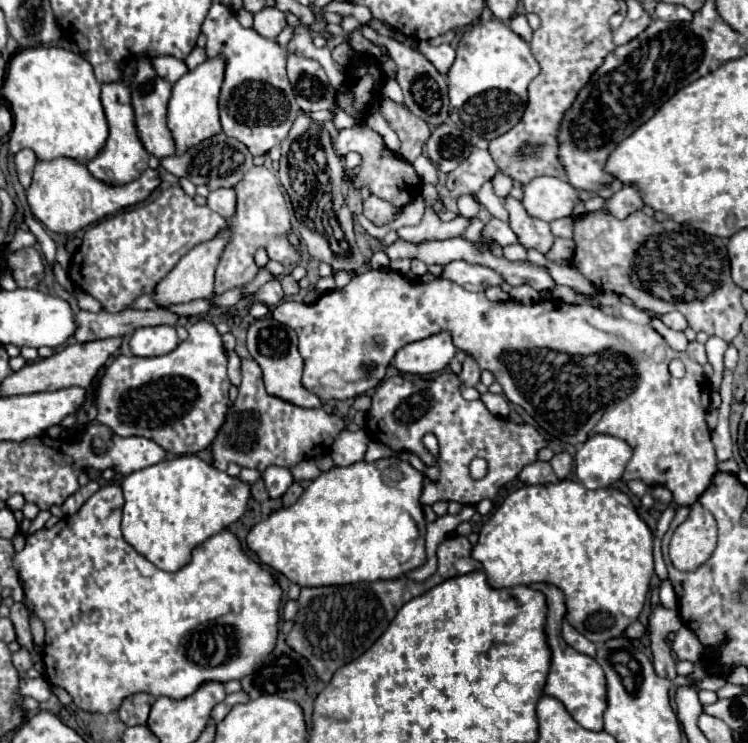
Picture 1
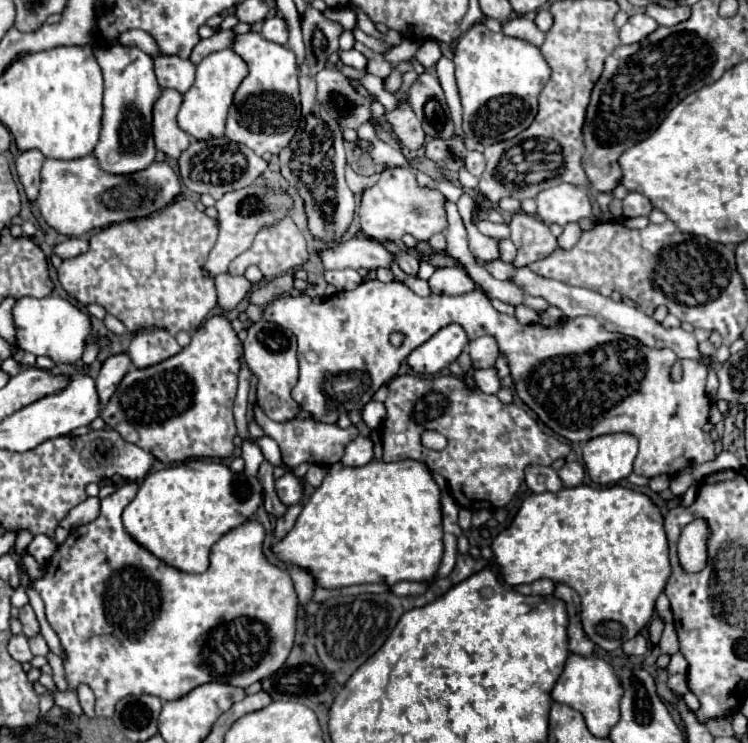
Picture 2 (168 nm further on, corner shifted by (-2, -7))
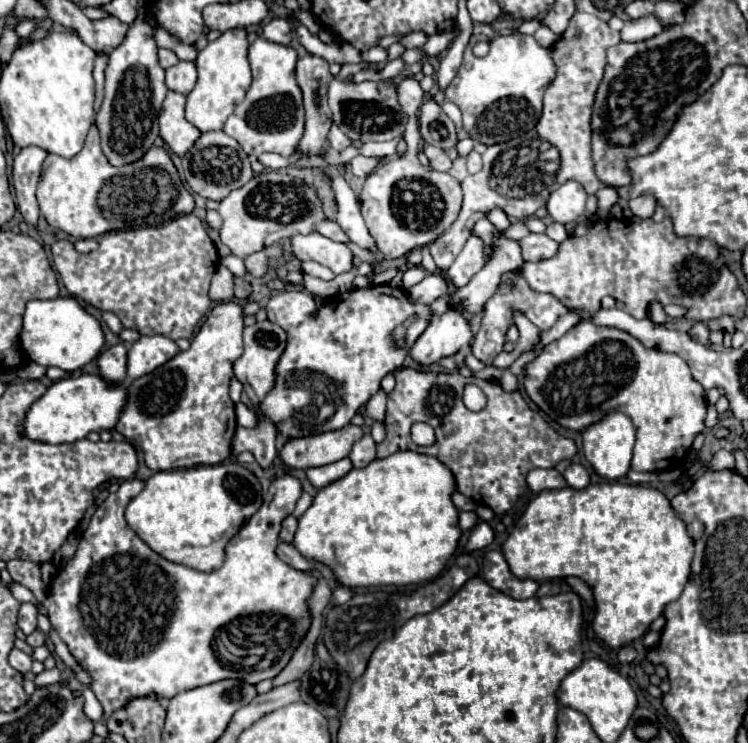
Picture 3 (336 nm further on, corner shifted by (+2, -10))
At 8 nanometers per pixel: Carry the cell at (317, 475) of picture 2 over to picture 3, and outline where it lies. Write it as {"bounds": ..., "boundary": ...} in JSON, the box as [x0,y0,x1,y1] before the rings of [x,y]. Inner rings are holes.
{"bounds":[305,458,353,488],"boundary":[[[343,458],[343,460],[339,460],[339,462],[327,464],[327,466],[309,468],[305,474],[307,474],[309,482],[311,482],[315,488],[323,488],[323,486],[327,486],[327,484],[339,480],[341,476],[345,476],[351,468],[353,468],[351,460],[349,460],[349,458]]]}

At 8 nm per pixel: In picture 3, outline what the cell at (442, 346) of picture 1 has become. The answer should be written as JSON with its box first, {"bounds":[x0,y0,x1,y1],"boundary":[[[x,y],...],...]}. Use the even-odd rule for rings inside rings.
{"bounds":[409,310,473,366],"boundary":[[[449,310],[445,314],[435,314],[427,330],[417,338],[415,346],[409,350],[411,358],[421,366],[431,366],[441,358],[453,356],[463,346],[471,342],[473,334],[469,322],[459,310]]]}

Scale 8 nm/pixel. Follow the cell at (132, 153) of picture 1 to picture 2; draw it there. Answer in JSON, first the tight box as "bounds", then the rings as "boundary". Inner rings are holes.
{"bounds":[95,47,161,173],"boundary":[[[105,47],[97,51],[97,63],[105,79],[103,121],[95,155],[107,173],[135,173],[155,161],[153,143],[153,105],[161,95],[155,77],[153,57],[137,47]]]}

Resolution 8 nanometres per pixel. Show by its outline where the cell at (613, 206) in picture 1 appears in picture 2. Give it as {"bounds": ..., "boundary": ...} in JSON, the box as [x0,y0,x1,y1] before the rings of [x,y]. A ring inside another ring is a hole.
{"bounds":[623,193,653,219],"boundary":[[[629,193],[623,199],[623,217],[625,219],[627,217],[639,217],[639,215],[647,217],[651,213],[651,209],[653,209],[651,201],[645,195],[641,195],[641,193]]]}

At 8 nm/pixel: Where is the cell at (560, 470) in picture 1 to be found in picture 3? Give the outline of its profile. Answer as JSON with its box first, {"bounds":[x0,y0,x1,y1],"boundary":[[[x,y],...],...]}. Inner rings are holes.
{"bounds":[563,464,589,490],"boundary":[[[571,464],[563,472],[563,478],[567,480],[567,486],[571,486],[575,490],[581,490],[581,488],[585,488],[589,484],[589,472],[581,464]]]}

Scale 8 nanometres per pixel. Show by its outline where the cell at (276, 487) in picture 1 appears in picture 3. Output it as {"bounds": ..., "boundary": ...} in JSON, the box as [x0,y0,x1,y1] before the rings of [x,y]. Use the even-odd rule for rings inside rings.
{"bounds":[43,478,315,720],"boundary":[[[275,478],[272,481],[269,487],[272,500],[264,503],[261,510],[255,512],[231,538],[225,548],[227,554],[223,566],[213,572],[199,572],[161,558],[127,526],[123,512],[131,498],[141,490],[141,480],[125,480],[115,494],[109,494],[109,498],[97,506],[89,526],[79,538],[75,556],[59,568],[43,600],[53,630],[67,644],[79,666],[91,676],[89,688],[103,706],[103,720],[107,720],[117,708],[125,706],[129,698],[137,696],[173,698],[179,692],[225,678],[235,678],[247,684],[275,678],[309,630],[309,610],[305,602],[313,590],[315,578],[293,570],[275,556],[281,520],[293,514],[295,502],[301,496],[301,482],[297,478]],[[83,584],[85,606],[89,604],[89,624],[85,622],[87,612],[81,608]],[[235,618],[251,618],[251,622],[235,622]]]}

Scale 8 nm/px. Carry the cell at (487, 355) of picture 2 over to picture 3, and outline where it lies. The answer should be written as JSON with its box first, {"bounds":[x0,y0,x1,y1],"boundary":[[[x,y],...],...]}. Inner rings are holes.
{"bounds":[471,278,567,364],"boundary":[[[517,278],[515,286],[509,288],[505,284],[501,284],[497,288],[497,292],[487,300],[485,304],[485,316],[483,316],[483,322],[481,322],[481,330],[477,332],[477,336],[473,338],[473,344],[471,344],[471,352],[475,358],[479,358],[483,364],[493,364],[495,356],[503,350],[503,344],[505,344],[505,332],[507,332],[507,326],[511,324],[511,310],[521,310],[525,316],[529,316],[529,320],[539,328],[539,330],[547,330],[551,328],[559,316],[567,314],[567,308],[551,294],[541,294],[541,292],[533,292],[527,282],[523,278]]]}

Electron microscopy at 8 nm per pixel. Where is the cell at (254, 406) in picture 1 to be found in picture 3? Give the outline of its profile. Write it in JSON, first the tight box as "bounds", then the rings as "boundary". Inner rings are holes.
{"bounds":[279,426,363,468],"boundary":[[[345,426],[343,430],[291,438],[279,450],[279,458],[291,468],[313,468],[333,464],[341,458],[347,458],[351,446],[363,436],[359,426]]]}

